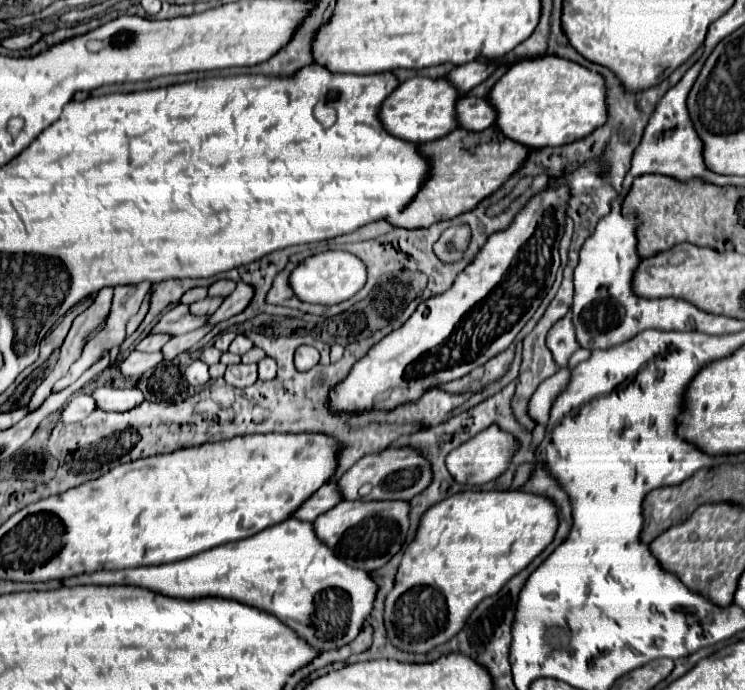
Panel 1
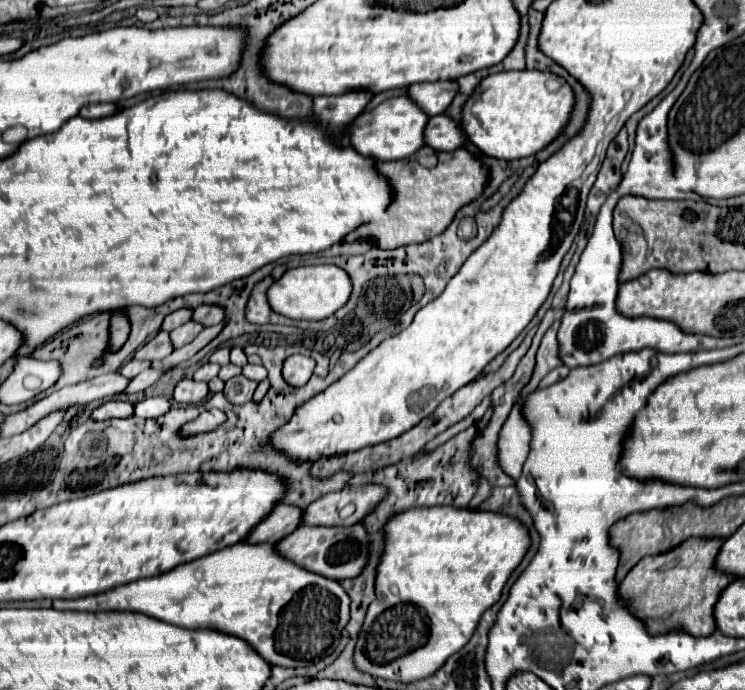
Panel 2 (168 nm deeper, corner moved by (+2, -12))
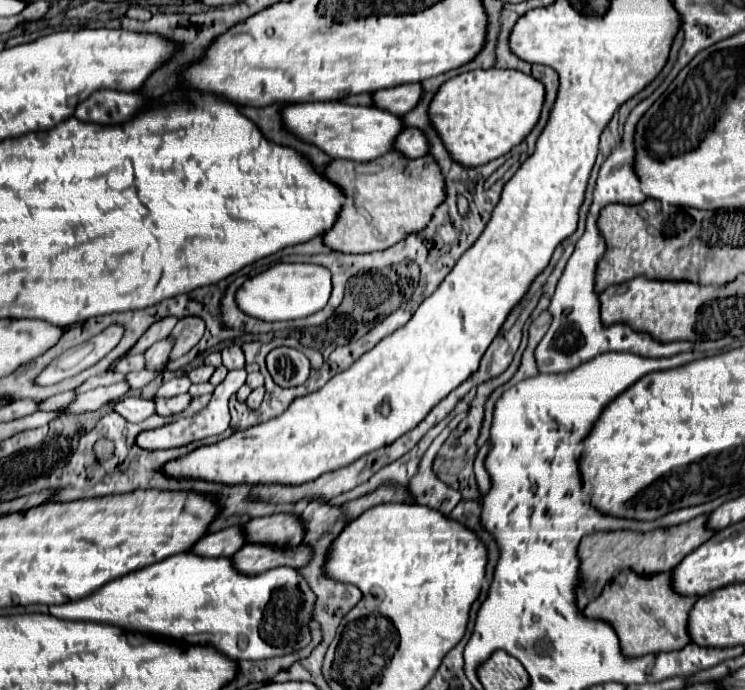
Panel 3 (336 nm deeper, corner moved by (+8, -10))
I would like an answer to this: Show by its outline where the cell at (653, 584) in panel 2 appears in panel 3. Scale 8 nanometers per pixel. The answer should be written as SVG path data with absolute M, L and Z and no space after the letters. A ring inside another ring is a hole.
M620 570L602 590L602 594L584 608L588 618L600 618L616 628L622 652L628 656L644 656L650 652L680 650L690 644L688 614L698 596L682 596L672 588L672 570L642 576L634 570Z

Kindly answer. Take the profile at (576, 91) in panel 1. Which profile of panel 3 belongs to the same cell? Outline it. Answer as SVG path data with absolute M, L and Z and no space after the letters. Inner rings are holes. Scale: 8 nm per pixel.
M472 70L444 82L430 104L430 120L462 166L482 166L508 154L536 126L546 100L544 84L518 70Z

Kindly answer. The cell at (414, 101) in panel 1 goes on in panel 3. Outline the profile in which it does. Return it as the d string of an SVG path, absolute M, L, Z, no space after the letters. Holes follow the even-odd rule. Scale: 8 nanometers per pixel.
M306 102L292 104L282 110L284 126L302 138L316 144L332 158L350 158L356 162L370 162L394 150L398 134L404 130L400 116L378 106L352 106L344 102Z

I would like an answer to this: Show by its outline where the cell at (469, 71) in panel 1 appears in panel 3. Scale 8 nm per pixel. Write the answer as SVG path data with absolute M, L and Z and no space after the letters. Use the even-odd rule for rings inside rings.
M402 84L386 90L378 90L374 94L376 106L386 106L386 110L394 110L398 116L408 114L414 110L422 98L422 84Z

